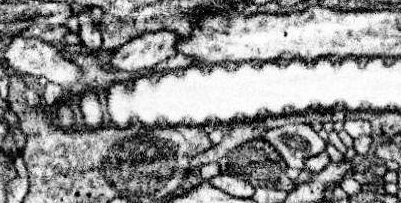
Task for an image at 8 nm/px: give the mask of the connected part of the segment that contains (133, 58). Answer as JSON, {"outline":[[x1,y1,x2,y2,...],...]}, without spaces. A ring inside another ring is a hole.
{"outline":[[169,30,141,34,129,40,127,44,119,46,111,54,109,64,115,70,129,72,129,74,141,72,141,70,153,70,157,62,163,62,169,56,177,54,177,42,179,42,179,36]]}

